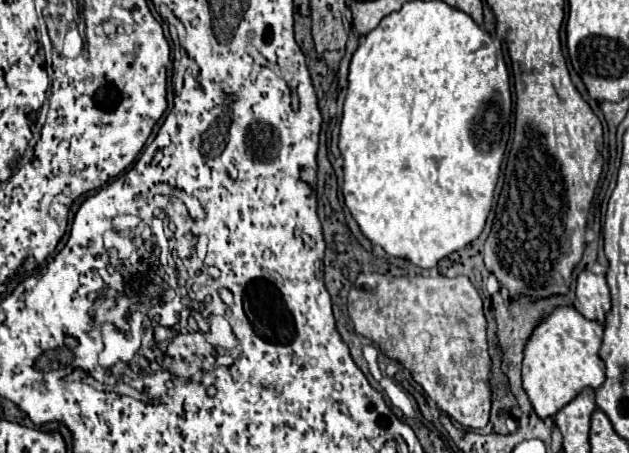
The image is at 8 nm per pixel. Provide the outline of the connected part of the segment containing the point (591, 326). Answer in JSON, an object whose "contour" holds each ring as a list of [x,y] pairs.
{"contour":[[[556,307],[544,315],[524,345],[522,385],[538,417],[554,417],[584,387],[598,389],[604,383],[604,361],[598,351],[604,327],[582,317],[574,307]]]}

